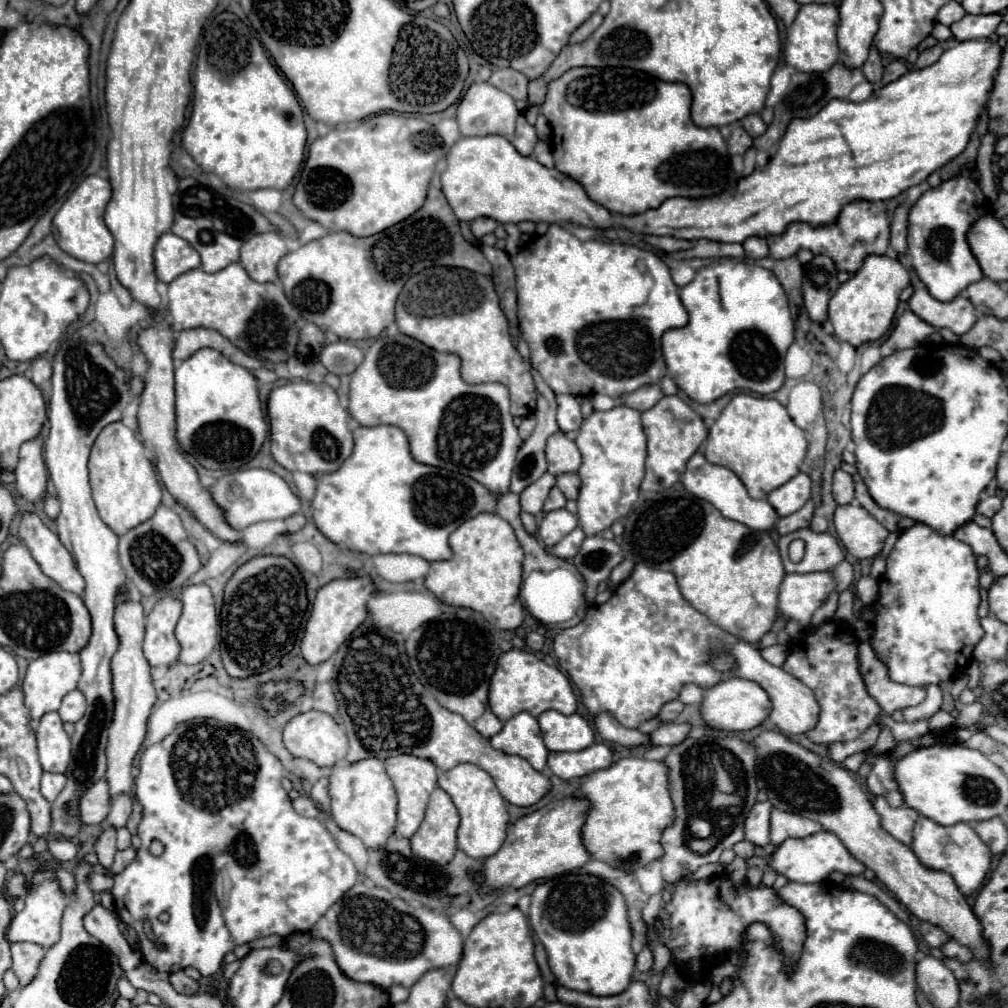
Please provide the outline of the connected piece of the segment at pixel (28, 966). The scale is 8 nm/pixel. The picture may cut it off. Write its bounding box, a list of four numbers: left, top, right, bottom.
[9,942,45,986]

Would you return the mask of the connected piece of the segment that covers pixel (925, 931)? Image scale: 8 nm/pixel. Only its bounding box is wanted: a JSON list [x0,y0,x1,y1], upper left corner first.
[921,922,949,946]

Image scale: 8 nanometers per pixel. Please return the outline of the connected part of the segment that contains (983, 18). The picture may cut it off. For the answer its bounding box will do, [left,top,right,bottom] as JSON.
[951,14,1001,42]

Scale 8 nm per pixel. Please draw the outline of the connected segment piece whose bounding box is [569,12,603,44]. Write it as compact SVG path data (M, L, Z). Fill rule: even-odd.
M595 12L589 20L585 20L573 34L571 34L571 38L569 38L569 42L571 44L577 44L577 42L583 42L583 40L587 40L595 30L597 30L597 26L601 24L601 20L603 20L603 16L599 14L599 12Z

